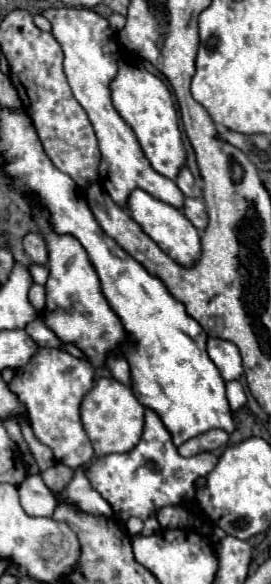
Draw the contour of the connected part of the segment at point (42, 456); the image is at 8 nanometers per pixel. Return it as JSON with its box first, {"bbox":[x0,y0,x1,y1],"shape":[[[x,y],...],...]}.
{"bbox":[17,414,55,472],"shape":[[[17,414],[17,420],[19,420],[19,426],[21,426],[23,438],[25,438],[25,442],[27,442],[29,450],[31,450],[33,458],[37,460],[39,470],[43,472],[45,468],[53,466],[53,464],[55,464],[55,460],[53,460],[53,452],[51,452],[51,450],[49,450],[45,444],[41,444],[41,442],[39,442],[39,440],[33,436],[31,426],[29,426],[29,420],[25,420],[25,414]]]}

